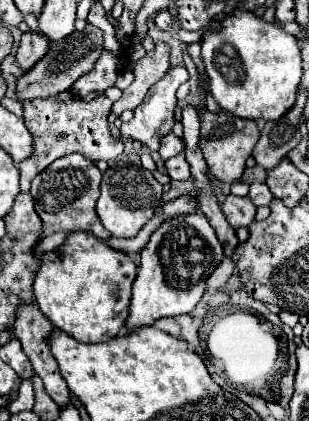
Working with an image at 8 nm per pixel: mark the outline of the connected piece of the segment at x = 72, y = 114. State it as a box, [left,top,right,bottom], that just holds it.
[17,89,123,191]

